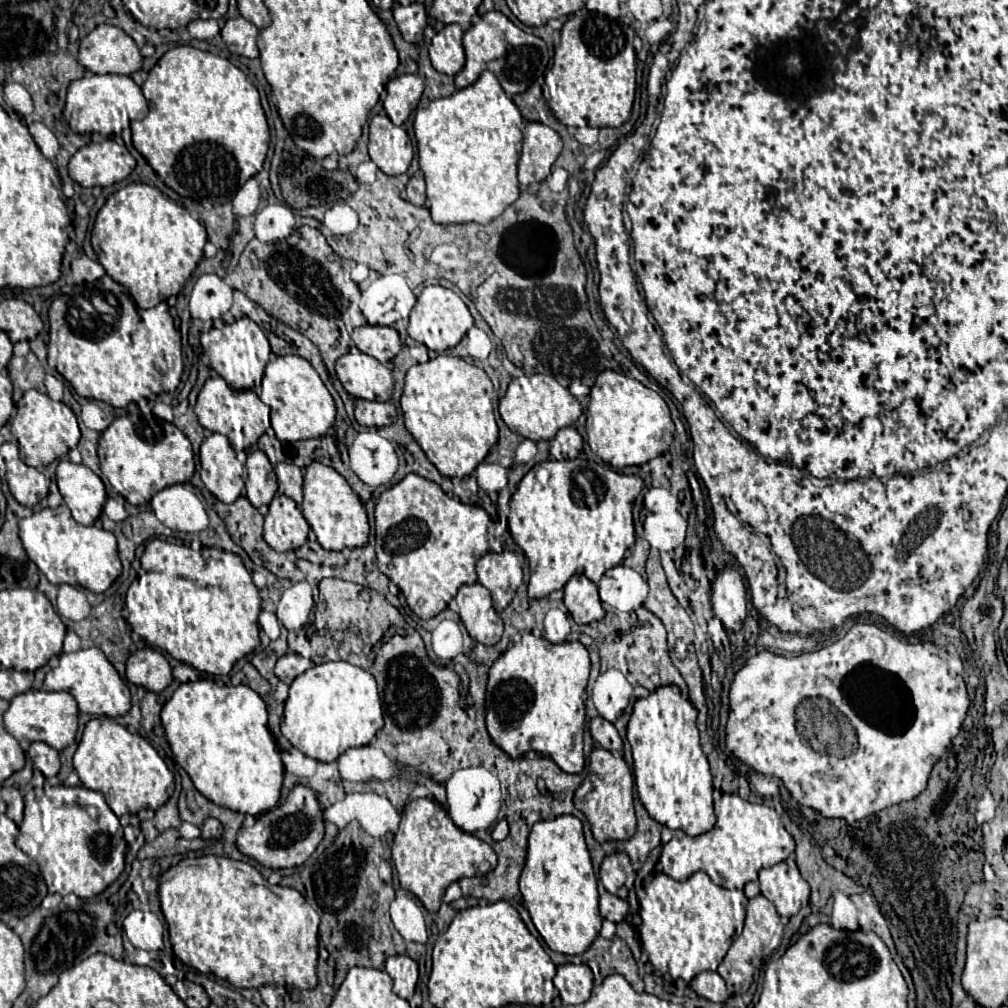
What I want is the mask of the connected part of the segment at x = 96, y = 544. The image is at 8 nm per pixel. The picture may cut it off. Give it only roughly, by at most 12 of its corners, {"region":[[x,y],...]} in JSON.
{"region":[[67,505],[19,521],[53,585],[103,593],[123,567],[111,531]]}

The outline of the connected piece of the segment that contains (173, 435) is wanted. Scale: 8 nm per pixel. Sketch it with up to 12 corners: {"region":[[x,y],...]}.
{"region":[[117,417],[99,437],[115,493],[147,507],[195,473],[163,419]]}

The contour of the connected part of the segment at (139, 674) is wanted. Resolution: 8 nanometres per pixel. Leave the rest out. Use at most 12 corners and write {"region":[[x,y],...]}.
{"region":[[145,647],[127,659],[127,679],[161,693],[173,671],[161,651]]}

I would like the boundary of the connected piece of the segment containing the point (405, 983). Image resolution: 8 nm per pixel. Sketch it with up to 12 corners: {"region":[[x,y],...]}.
{"region":[[393,955],[385,971],[393,991],[411,999],[419,977],[417,963],[407,955]]}

